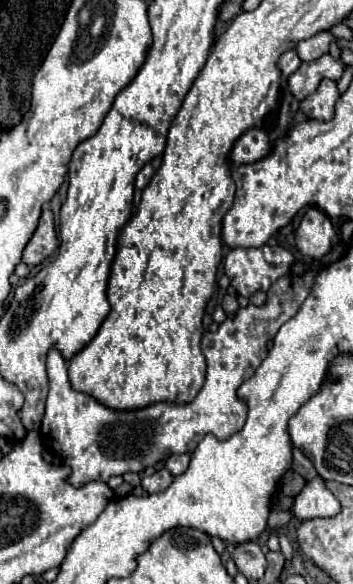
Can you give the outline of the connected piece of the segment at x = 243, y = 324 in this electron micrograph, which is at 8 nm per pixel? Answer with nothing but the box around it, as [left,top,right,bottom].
[41,273,315,485]

